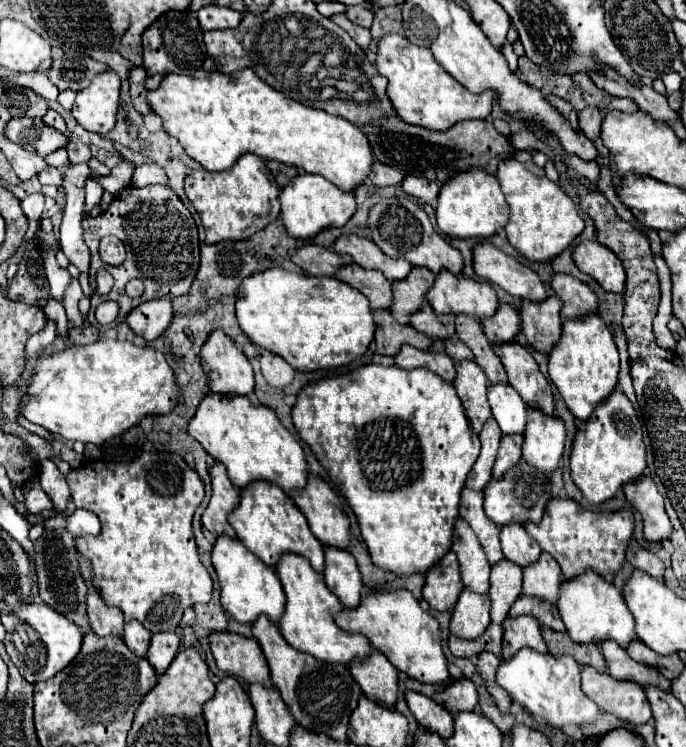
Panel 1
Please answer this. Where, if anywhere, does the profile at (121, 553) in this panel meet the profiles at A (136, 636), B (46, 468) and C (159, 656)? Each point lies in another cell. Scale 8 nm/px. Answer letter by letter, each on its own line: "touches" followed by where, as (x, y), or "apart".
A: touches (141, 624)
B: touches (68, 486)
C: touches (164, 631)

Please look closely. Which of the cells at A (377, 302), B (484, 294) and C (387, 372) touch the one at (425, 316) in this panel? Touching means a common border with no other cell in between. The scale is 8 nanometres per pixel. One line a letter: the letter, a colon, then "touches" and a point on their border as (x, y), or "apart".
A: apart
B: touches (436, 313)
C: apart

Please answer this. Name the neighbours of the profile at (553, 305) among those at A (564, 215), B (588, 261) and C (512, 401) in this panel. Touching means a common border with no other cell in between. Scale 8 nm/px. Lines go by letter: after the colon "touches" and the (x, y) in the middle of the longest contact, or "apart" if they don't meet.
A: apart
B: apart
C: apart

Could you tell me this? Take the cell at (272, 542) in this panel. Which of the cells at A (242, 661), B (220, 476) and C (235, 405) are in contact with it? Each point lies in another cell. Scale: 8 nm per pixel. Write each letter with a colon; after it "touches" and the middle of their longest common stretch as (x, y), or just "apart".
A: apart
B: touches (230, 514)
C: touches (270, 483)

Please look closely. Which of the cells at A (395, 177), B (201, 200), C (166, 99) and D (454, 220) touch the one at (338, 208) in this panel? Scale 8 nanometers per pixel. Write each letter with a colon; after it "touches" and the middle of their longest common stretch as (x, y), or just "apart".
A: apart
B: touches (279, 202)
C: touches (326, 179)
D: apart

